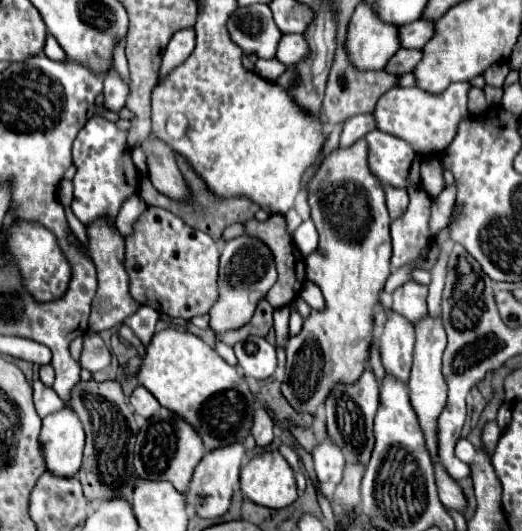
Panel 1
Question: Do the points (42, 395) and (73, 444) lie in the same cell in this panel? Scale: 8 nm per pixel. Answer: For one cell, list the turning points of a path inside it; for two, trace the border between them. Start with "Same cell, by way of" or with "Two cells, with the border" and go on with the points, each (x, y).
Two cells, with the border (42, 419), (49, 416), (49, 414), (54, 414), (55, 412), (62, 410), (64, 407)

